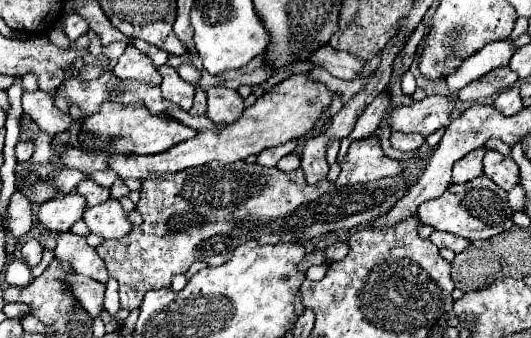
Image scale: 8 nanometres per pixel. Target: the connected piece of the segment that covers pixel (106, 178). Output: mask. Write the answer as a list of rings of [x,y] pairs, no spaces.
[[[113,170],[96,171],[93,173],[93,181],[104,187],[110,187],[118,179],[118,175]]]

